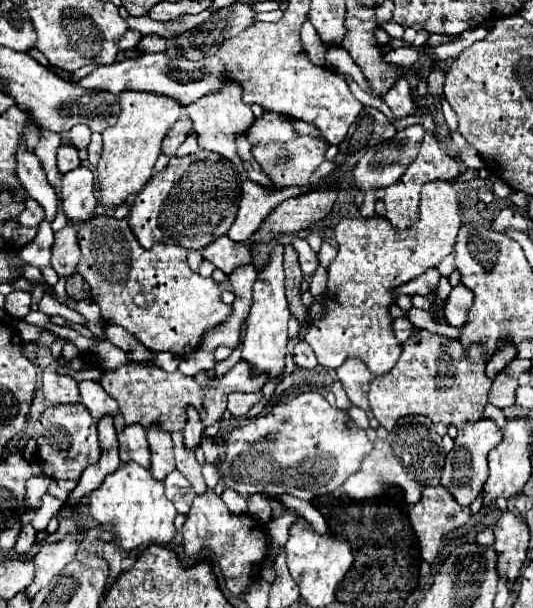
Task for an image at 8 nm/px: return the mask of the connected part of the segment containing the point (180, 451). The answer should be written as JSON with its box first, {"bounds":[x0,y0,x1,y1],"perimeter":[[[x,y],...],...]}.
{"bounds":[171,433,207,495],"perimeter":[[[171,433],[173,437],[173,443],[175,443],[175,461],[177,461],[177,469],[183,473],[183,477],[191,483],[191,487],[195,489],[197,495],[203,495],[207,491],[207,485],[203,481],[203,475],[201,475],[201,467],[195,459],[195,453],[193,451],[187,451],[183,447],[183,433]]]}

